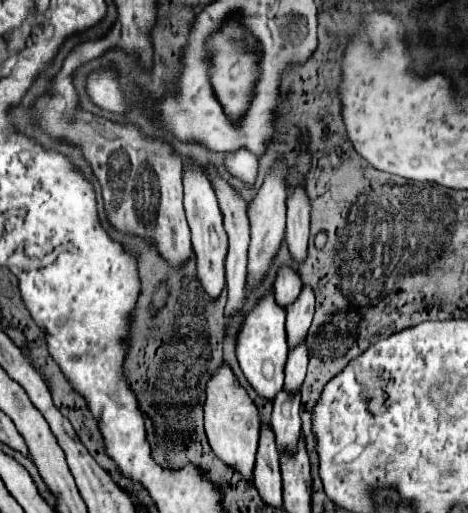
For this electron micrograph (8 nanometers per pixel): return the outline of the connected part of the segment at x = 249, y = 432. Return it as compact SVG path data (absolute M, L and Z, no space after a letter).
M221 365L207 381L205 387L205 433L209 437L209 445L213 453L225 461L229 467L235 467L245 479L251 479L253 467L255 467L255 451L259 443L259 411L247 391L239 385L235 373L231 371L229 365Z

